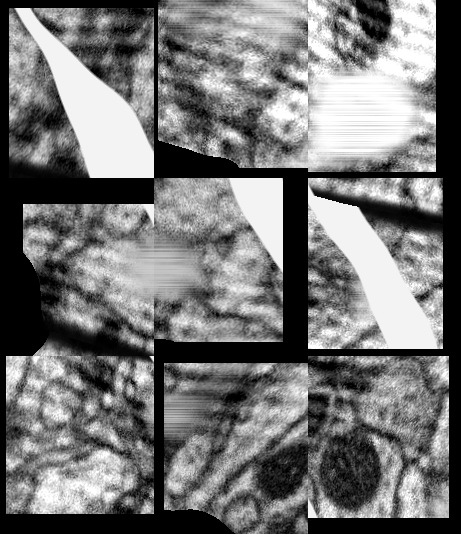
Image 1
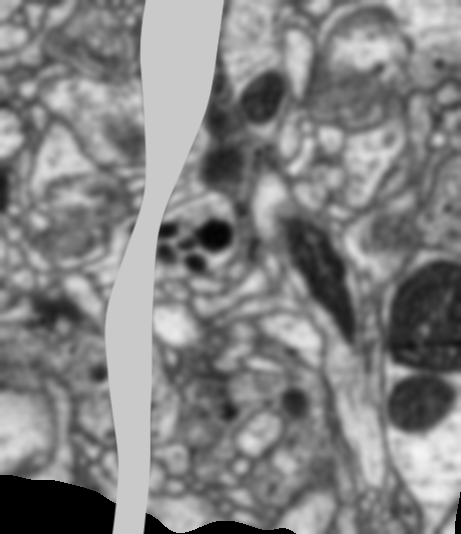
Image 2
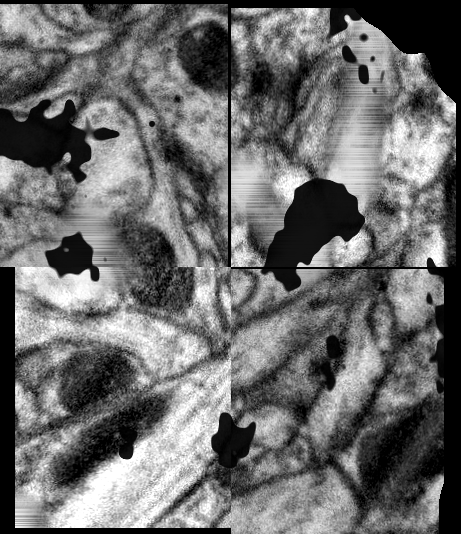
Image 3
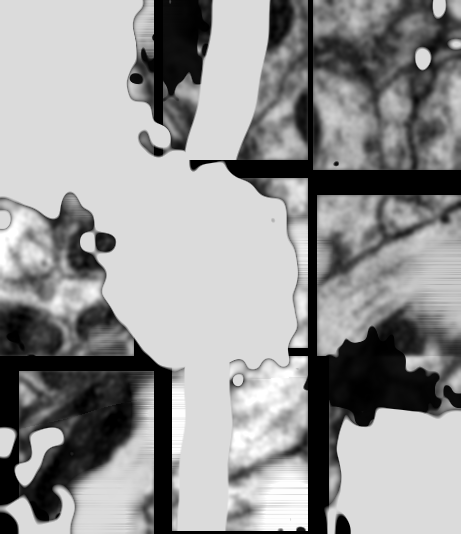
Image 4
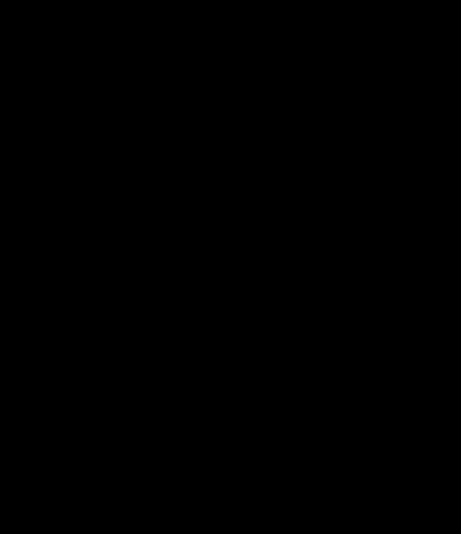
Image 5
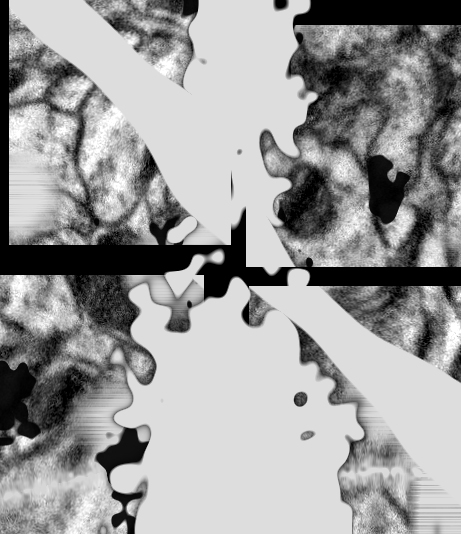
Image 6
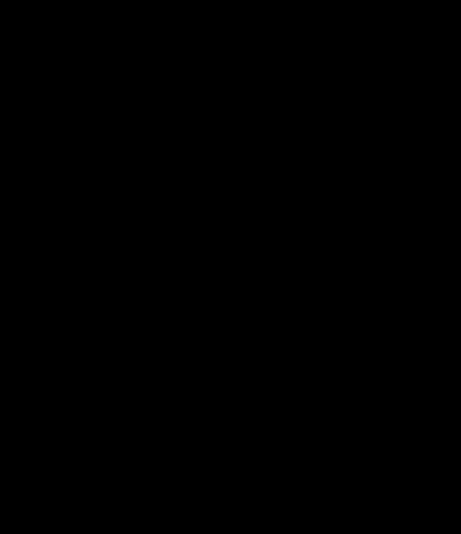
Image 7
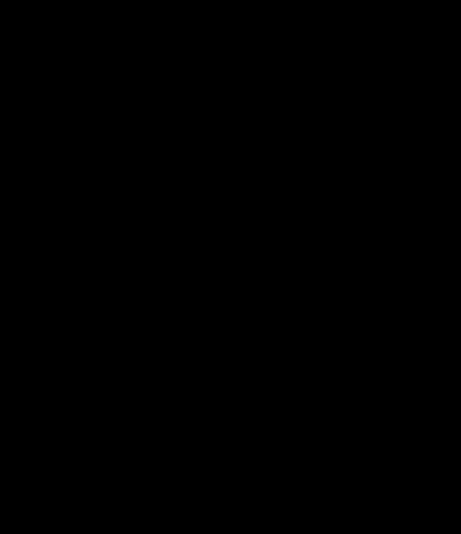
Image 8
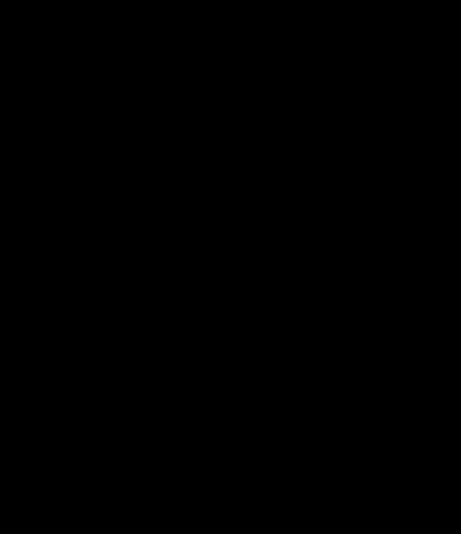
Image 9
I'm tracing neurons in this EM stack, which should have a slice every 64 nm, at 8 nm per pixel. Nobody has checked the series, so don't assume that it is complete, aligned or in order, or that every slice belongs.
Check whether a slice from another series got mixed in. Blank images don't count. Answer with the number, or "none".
2

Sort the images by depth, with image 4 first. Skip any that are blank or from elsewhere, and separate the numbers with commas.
4, 3, 6, 1

